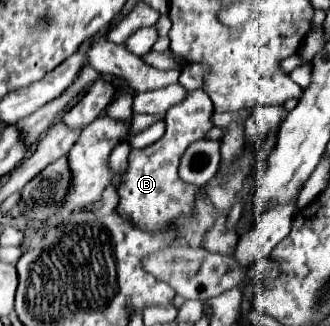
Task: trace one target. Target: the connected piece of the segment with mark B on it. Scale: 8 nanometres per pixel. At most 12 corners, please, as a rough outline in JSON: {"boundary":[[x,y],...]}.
{"boundary":[[189,91],[165,135],[131,151],[117,211],[141,229],[191,213],[197,187],[177,165],[211,129],[213,103]]}

